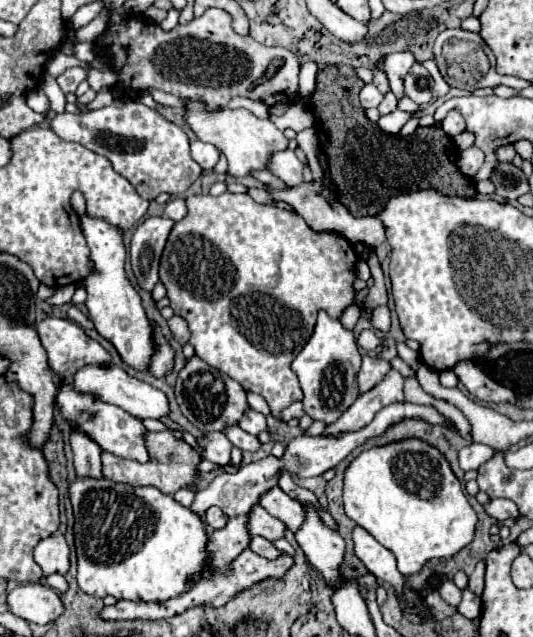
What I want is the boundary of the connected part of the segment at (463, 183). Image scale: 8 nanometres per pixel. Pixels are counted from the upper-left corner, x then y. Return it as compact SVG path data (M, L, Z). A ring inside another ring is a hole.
M335 66L323 68L317 76L309 110L315 114L315 128L321 150L331 164L331 176L339 188L341 202L353 216L373 216L399 194L437 190L445 196L475 196L473 182L457 168L457 144L439 124L417 128L411 136L393 136L373 124L359 108L357 98L363 80L357 74L341 76Z

